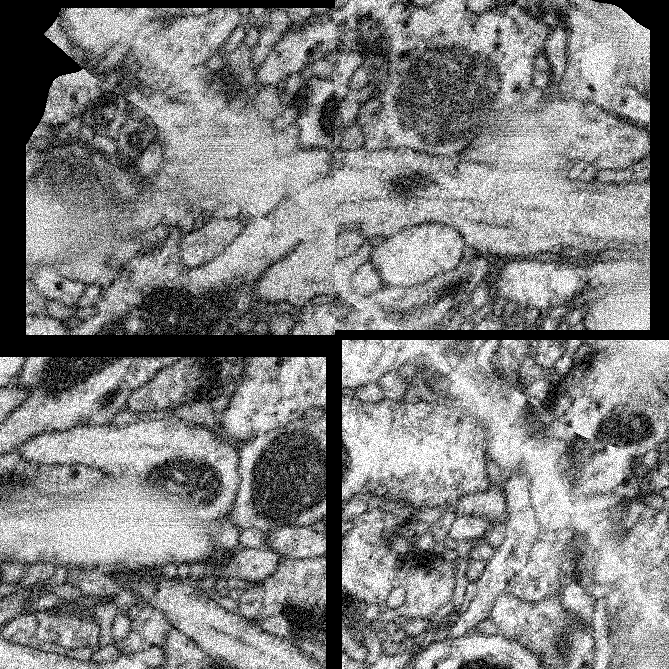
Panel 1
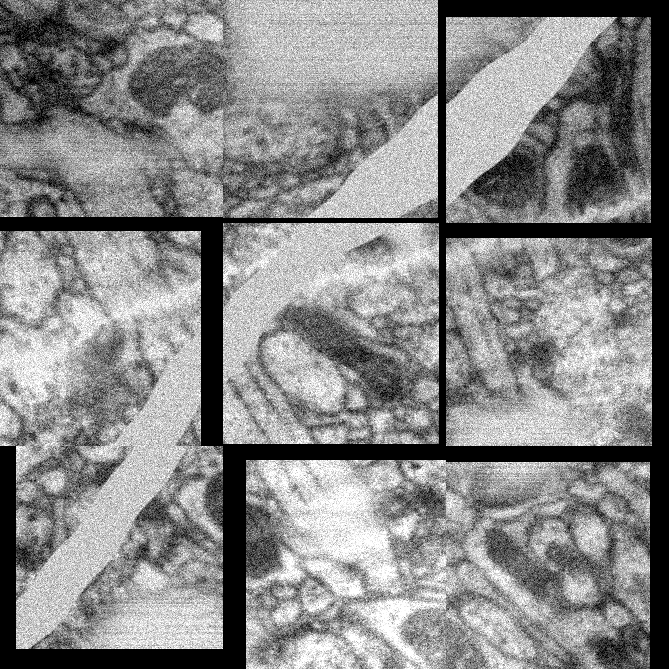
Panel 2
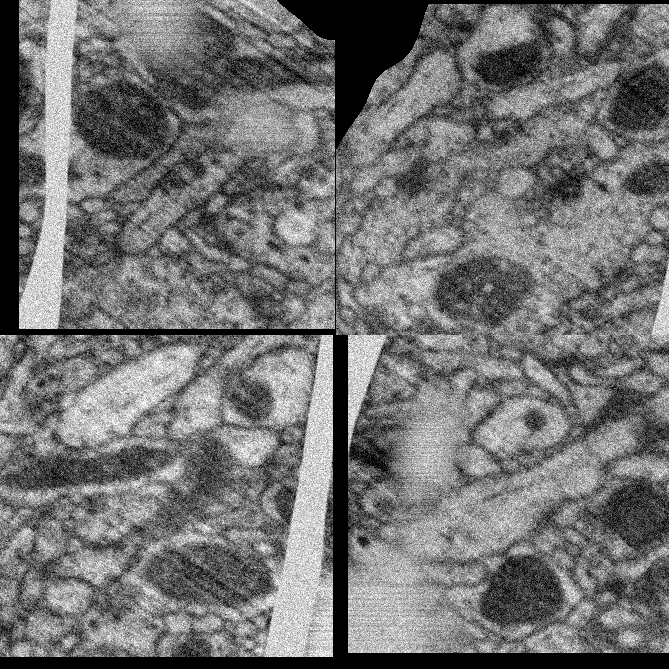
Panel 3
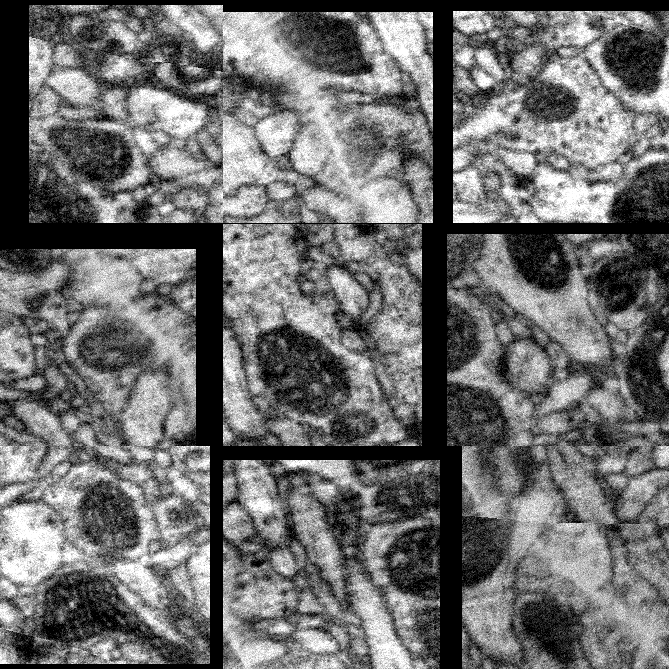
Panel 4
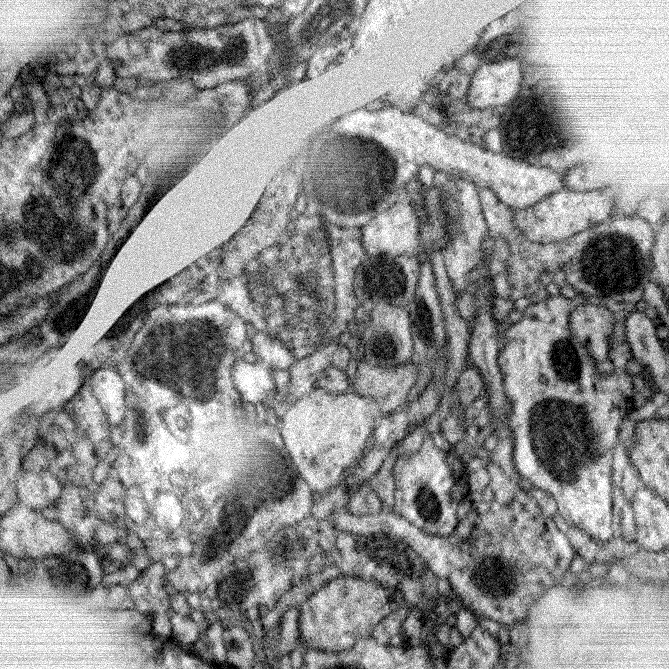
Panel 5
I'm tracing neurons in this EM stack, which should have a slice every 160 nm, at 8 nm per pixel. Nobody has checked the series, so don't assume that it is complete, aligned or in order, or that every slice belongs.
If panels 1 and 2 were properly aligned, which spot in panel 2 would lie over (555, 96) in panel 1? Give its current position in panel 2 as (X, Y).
(4, 300)

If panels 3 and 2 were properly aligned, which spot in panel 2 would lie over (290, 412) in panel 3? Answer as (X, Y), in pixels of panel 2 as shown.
(460, 482)

